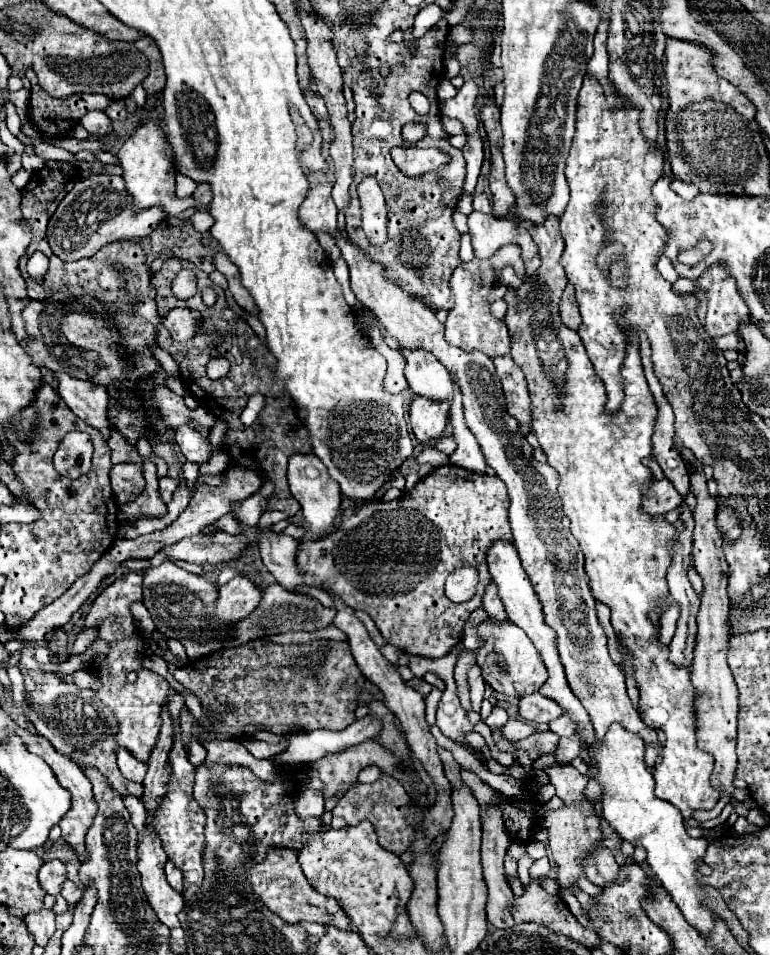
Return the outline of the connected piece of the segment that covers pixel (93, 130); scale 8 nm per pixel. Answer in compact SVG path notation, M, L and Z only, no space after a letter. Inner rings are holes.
M90 112L86 114L86 118L82 118L82 122L78 122L82 128L86 128L90 134L94 136L104 136L112 130L110 118L104 112Z

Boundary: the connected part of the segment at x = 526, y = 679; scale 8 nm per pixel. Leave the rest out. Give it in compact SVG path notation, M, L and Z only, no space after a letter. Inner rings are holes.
M486 618L478 624L478 638L482 640L482 646L478 648L478 666L486 684L496 692L506 696L524 696L536 692L546 682L548 674L538 650L532 646L530 638L526 638L526 632L522 632L514 622Z

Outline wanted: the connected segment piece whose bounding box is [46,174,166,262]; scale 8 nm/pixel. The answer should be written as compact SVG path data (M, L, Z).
M92 174L90 178L82 178L74 184L74 190L62 198L56 212L52 214L48 222L48 244L52 246L52 252L64 260L74 262L80 258L88 258L94 252L98 252L104 244L126 240L126 238L138 238L148 236L158 222L166 220L162 208L146 208L146 210L134 210L130 196L124 190L124 180L114 174Z

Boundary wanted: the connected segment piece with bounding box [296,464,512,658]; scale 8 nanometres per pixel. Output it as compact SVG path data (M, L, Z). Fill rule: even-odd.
M454 464L440 466L422 478L412 492L406 492L394 502L368 502L364 506L344 510L340 528L326 538L300 544L296 556L298 566L304 572L308 586L326 586L350 608L370 614L388 644L404 650L406 654L440 658L460 642L466 618L482 604L482 594L490 582L486 570L486 550L494 540L512 540L508 506L510 498L500 478L466 472ZM458 568L476 568L480 578L474 598L460 604L448 600L444 594L446 578Z

